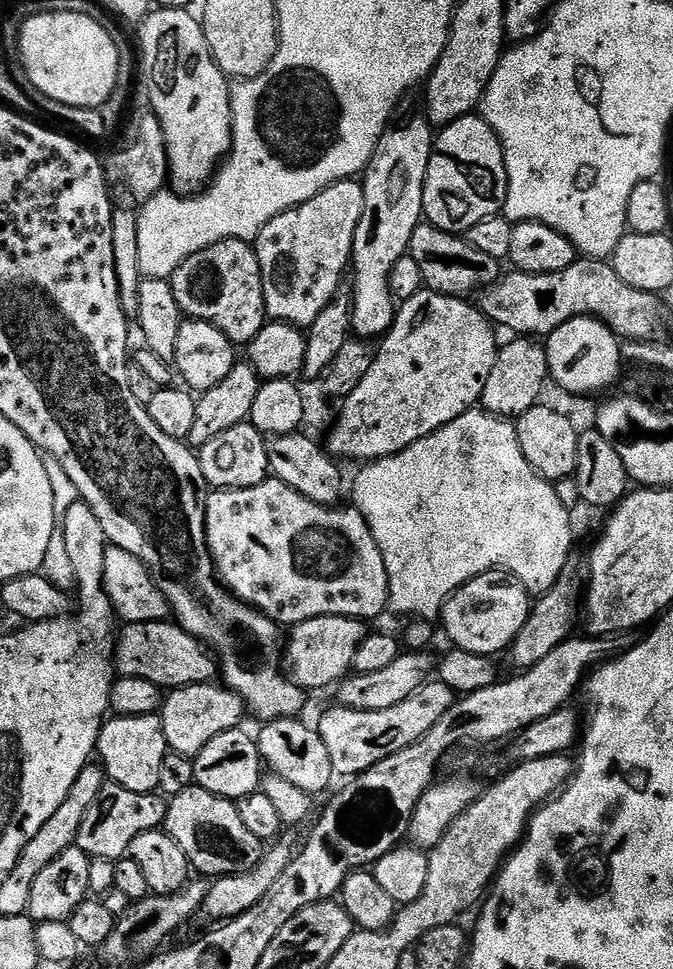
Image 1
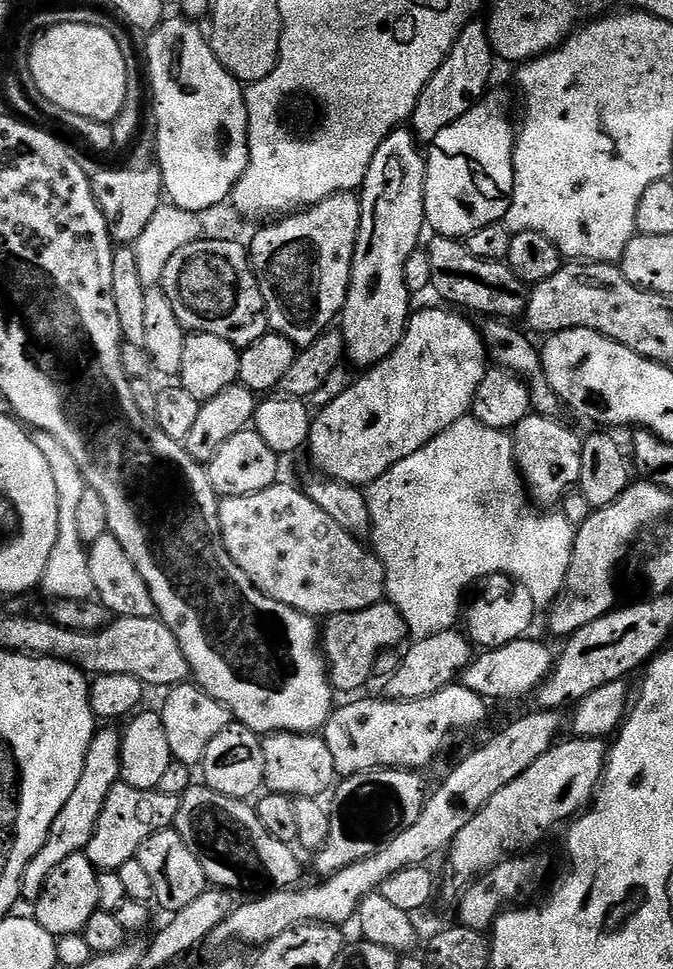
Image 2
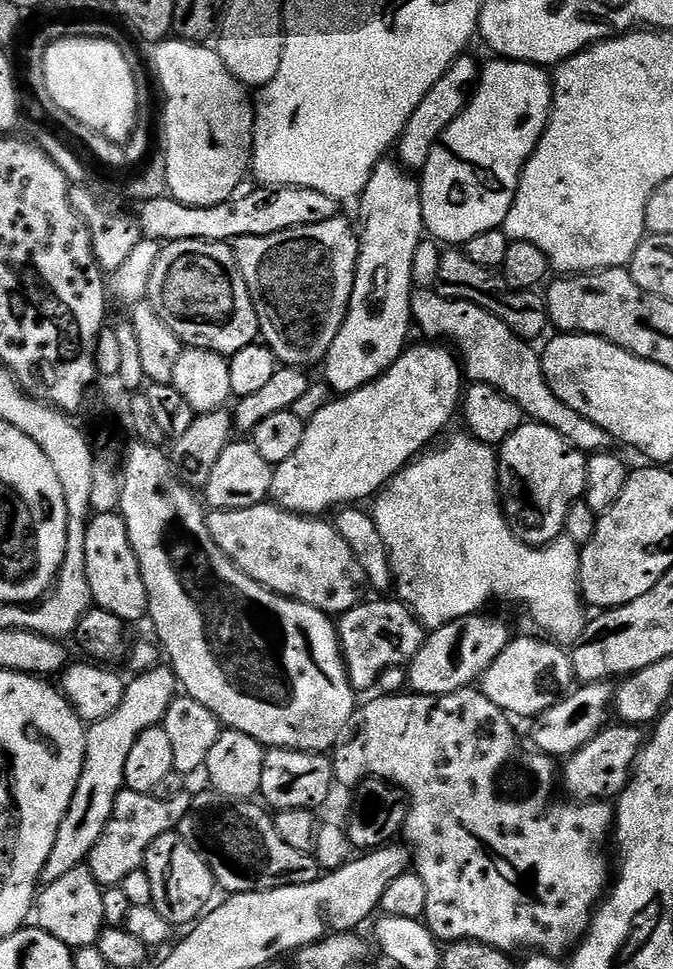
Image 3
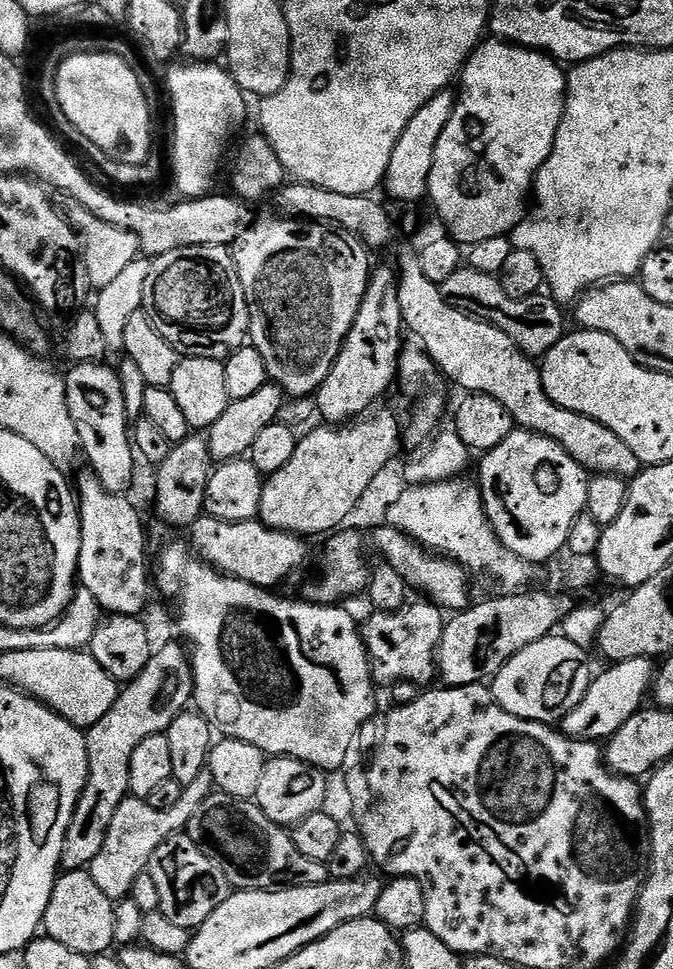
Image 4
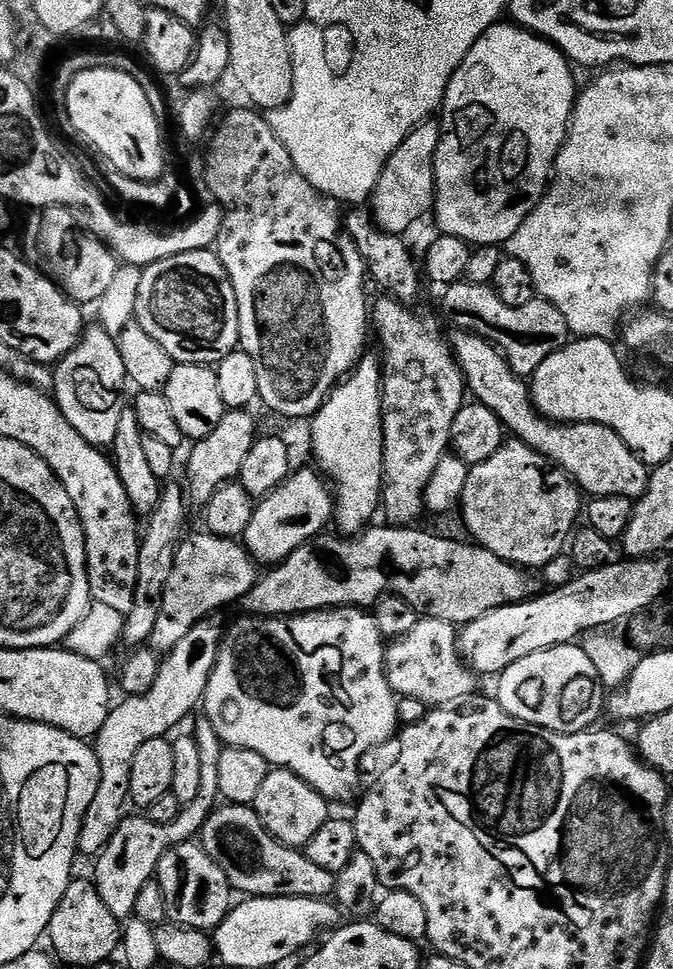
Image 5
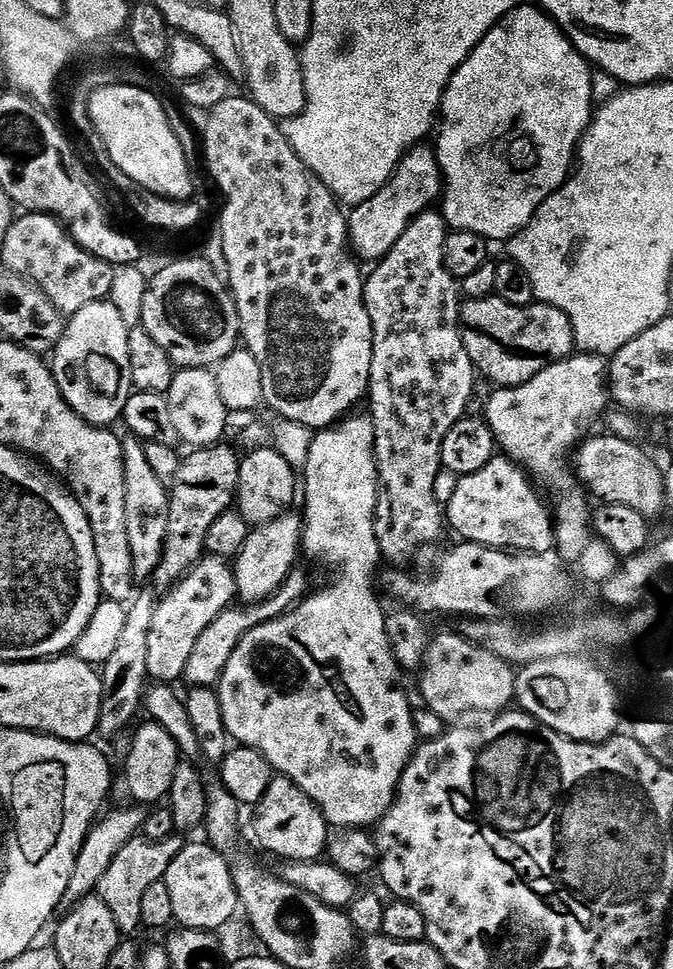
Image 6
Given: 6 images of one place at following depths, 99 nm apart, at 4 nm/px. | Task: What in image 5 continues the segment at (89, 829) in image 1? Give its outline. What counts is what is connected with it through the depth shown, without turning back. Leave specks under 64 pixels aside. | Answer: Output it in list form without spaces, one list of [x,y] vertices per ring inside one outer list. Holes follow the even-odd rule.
[[[200,718],[197,722],[194,735],[198,742],[198,750],[202,754],[202,790],[198,790],[198,798],[194,798],[194,802],[185,804],[178,818],[174,818],[174,822],[166,822],[166,826],[158,826],[158,822],[150,822],[144,814],[125,815],[120,821],[114,838],[110,838],[104,851],[95,857],[96,889],[98,894],[102,894],[102,902],[106,902],[110,914],[114,914],[114,918],[118,921],[127,922],[136,915],[138,894],[142,886],[146,886],[146,882],[154,879],[164,855],[174,846],[189,843],[199,833],[206,818],[217,808],[218,801],[221,799],[218,790],[218,760],[224,753],[225,745],[212,723],[206,718]]]

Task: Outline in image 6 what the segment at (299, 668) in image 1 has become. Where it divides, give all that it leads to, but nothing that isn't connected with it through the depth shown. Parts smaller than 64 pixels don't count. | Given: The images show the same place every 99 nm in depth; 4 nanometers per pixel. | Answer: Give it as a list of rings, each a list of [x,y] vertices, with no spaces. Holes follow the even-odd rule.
[[[459,631],[435,633],[428,641],[428,656],[418,672],[420,696],[426,707],[445,722],[463,721],[464,712],[499,714],[515,701],[516,674],[513,665],[479,648]]]

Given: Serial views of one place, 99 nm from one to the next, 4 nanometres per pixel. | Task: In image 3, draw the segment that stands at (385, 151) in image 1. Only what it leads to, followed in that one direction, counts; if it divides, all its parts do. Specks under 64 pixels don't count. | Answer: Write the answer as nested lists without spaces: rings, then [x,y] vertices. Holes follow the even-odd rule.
[[[385,158],[372,171],[372,177],[364,187],[364,195],[359,197],[360,216],[364,219],[364,229],[359,229],[360,257],[354,274],[354,290],[348,303],[348,313],[338,330],[338,338],[330,346],[328,356],[322,365],[323,379],[336,394],[347,394],[374,382],[392,367],[392,363],[404,353],[408,340],[408,327],[413,327],[412,294],[414,285],[414,250],[425,239],[426,229],[422,218],[420,186],[415,176],[403,164],[392,158]]]

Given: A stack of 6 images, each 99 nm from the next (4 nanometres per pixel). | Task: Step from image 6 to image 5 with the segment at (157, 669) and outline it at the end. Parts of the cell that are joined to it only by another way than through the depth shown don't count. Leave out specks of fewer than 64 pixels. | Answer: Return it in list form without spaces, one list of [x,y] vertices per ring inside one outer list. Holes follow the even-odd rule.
[[[207,530],[201,532],[201,536],[185,535],[180,542],[180,549],[176,551],[174,571],[170,573],[166,595],[162,598],[162,614],[158,614],[150,641],[157,653],[168,653],[178,646],[178,642],[182,642],[182,638],[186,638],[186,634],[190,634],[190,630],[194,630],[198,621],[209,619],[215,613],[212,611],[223,604],[235,605],[256,585],[257,561],[253,560],[239,539],[215,536]]]

